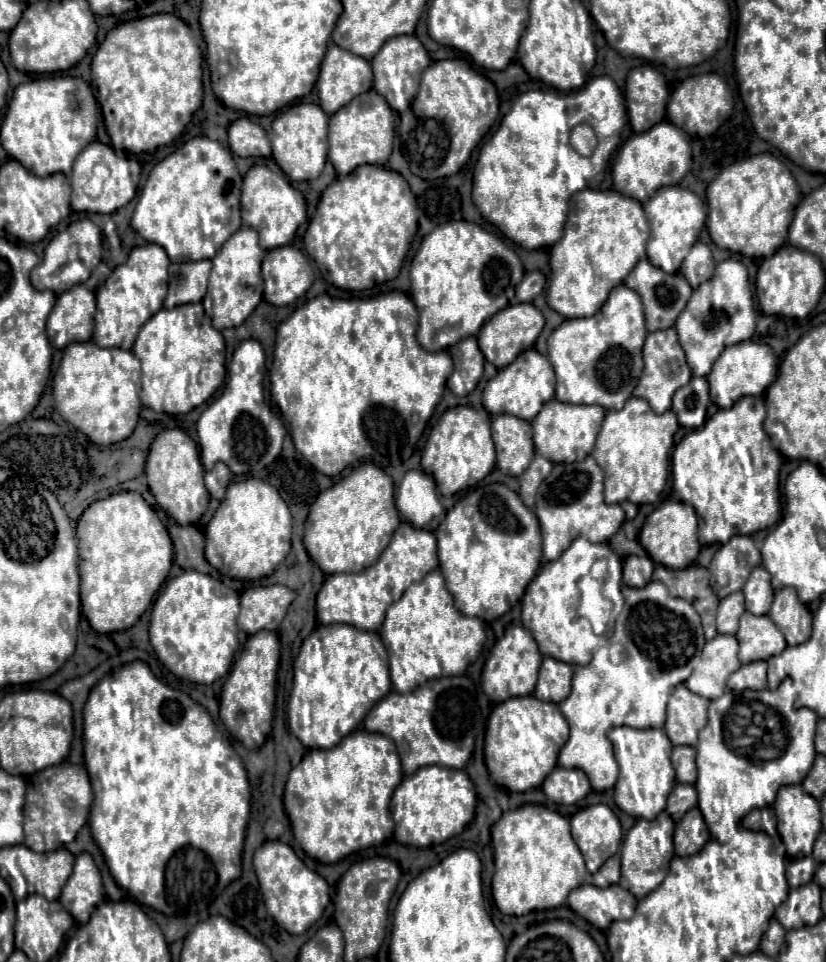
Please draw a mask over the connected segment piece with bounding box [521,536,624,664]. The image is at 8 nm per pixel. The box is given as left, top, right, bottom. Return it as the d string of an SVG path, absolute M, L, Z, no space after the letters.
M579 536L573 540L573 544L561 554L559 560L547 562L541 566L539 574L533 578L529 588L525 590L525 596L521 600L521 624L527 628L533 638L537 640L537 646L541 648L543 656L553 656L555 660L567 662L567 664L587 664L593 656L593 650L603 644L603 638L597 636L583 616L577 616L579 606L579 588L577 580L585 574L589 574L593 562L607 560L607 580L601 588L601 594L613 602L611 618L607 632L613 629L616 617L623 608L622 588L622 560L607 544L593 544L585 536Z

